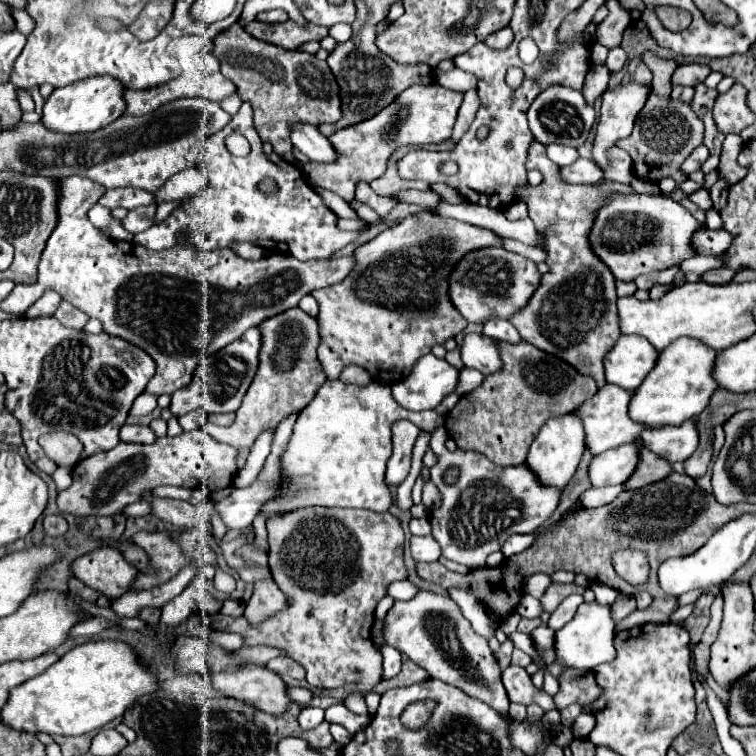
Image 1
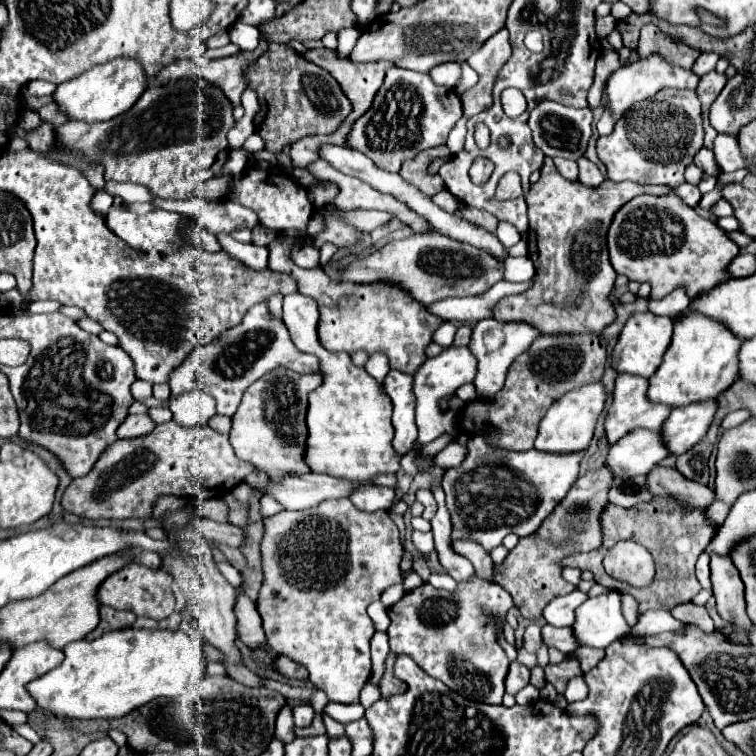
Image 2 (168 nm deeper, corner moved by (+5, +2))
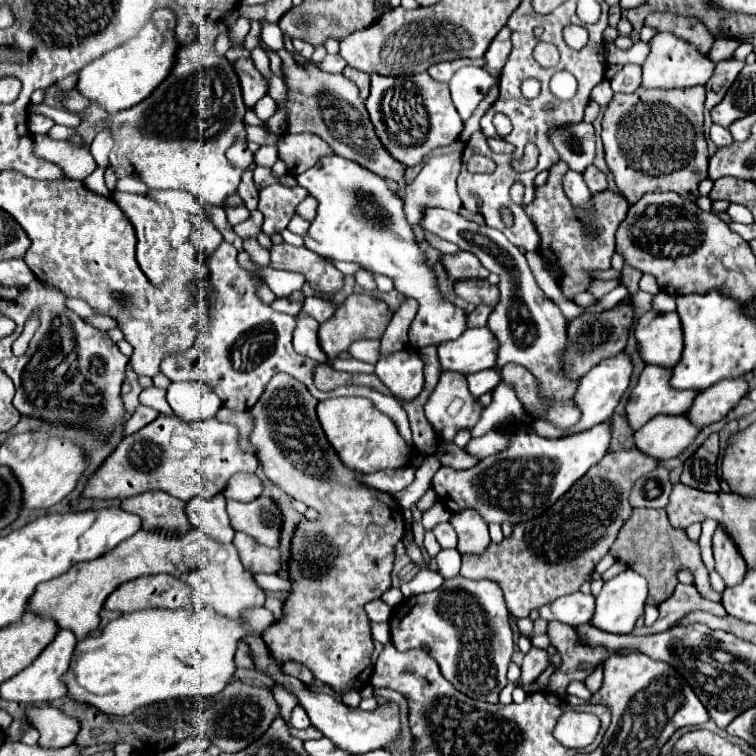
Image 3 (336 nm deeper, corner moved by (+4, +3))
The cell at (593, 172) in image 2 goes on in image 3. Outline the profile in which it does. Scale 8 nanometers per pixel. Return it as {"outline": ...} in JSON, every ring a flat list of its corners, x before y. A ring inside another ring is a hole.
{"outline":[[589,166,589,168,583,172,583,178,585,178,585,182,587,182,587,186,589,186,589,190,591,190,593,194,607,190,607,178,605,178,605,174,603,174,601,170,597,170,595,166]]}

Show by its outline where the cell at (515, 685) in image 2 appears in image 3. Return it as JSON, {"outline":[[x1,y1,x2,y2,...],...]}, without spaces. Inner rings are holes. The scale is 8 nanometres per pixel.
{"outline":[[531,648,525,654,523,666,521,666,521,682,523,684,535,682,547,670,547,666,549,666,549,654,547,654,547,650]]}

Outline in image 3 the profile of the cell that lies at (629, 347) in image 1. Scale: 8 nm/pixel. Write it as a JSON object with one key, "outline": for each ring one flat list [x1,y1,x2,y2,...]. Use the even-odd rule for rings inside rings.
{"outline":[[647,312,641,316,635,336,647,364,675,366,683,352,683,328,677,312]]}

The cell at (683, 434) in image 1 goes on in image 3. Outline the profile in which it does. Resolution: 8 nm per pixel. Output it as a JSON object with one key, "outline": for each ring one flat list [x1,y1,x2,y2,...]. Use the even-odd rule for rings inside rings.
{"outline":[[743,376,735,380,721,380,715,388,707,388,707,392,699,392,687,416,701,428,723,420,741,398,749,392,749,384]]}

